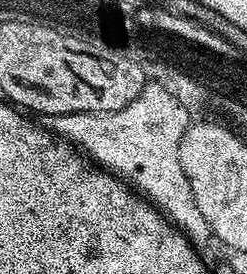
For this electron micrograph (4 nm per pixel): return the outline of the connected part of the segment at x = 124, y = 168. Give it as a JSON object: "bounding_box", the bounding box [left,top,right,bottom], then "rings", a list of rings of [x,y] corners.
{"bounding_box":[41,81,212,249],"rings":[[[149,81],[146,86],[143,87],[141,93],[137,95],[129,103],[125,105],[123,109],[117,111],[90,111],[89,113],[71,113],[71,114],[57,114],[47,115],[42,118],[41,125],[50,131],[51,134],[57,135],[60,138],[66,139],[67,142],[74,143],[77,147],[81,148],[94,162],[97,162],[100,166],[106,167],[112,174],[119,175],[120,178],[127,180],[137,191],[141,192],[146,198],[150,199],[155,206],[162,211],[164,215],[177,227],[179,230],[187,236],[192,244],[197,249],[203,249],[208,241],[212,240],[212,233],[209,229],[208,223],[205,221],[205,217],[201,216],[201,209],[196,207],[196,201],[193,197],[193,189],[190,188],[189,179],[185,176],[185,171],[180,163],[180,143],[184,139],[184,133],[188,130],[191,124],[191,114],[181,105],[181,103],[170,94],[161,85]]]}

